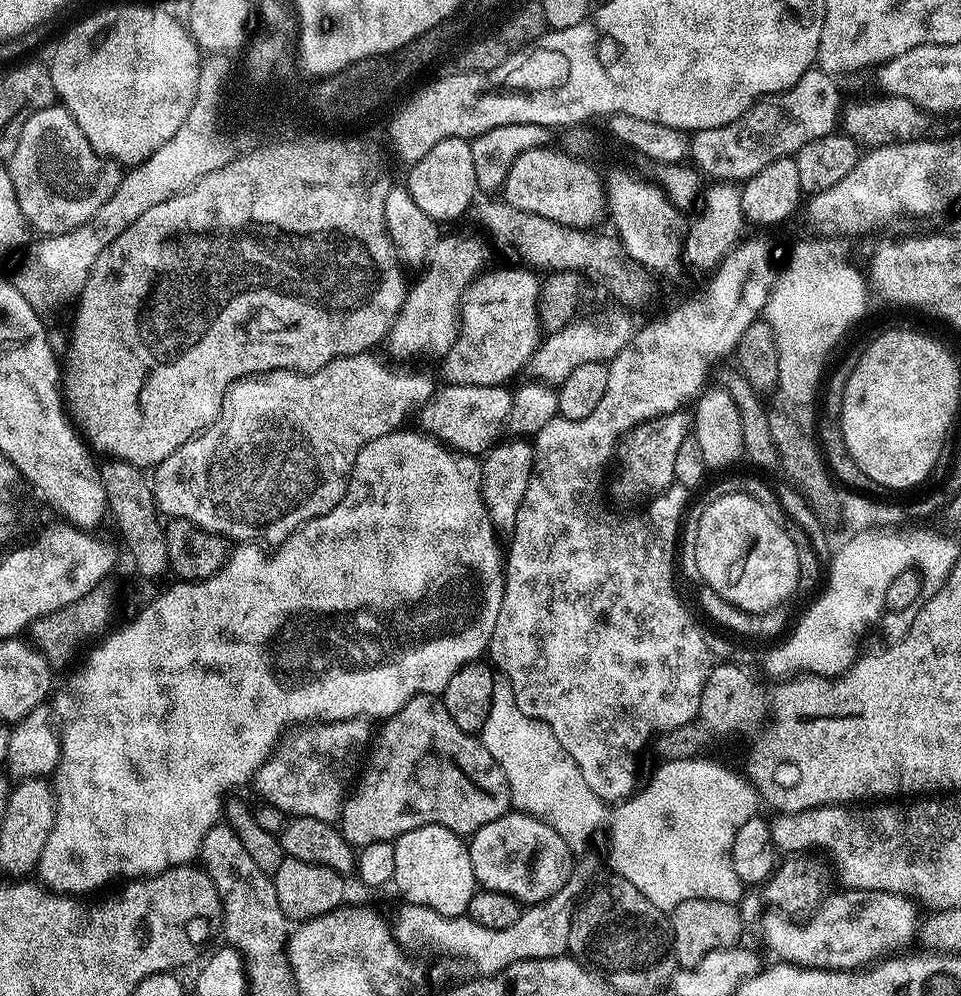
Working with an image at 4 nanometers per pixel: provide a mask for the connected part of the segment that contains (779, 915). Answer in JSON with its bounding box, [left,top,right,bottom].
[758,888,918,972]

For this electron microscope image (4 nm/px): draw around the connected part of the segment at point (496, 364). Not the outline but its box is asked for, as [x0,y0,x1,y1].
[442,266,542,386]

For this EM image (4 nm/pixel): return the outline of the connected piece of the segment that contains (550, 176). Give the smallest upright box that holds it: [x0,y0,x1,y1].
[502,146,608,229]

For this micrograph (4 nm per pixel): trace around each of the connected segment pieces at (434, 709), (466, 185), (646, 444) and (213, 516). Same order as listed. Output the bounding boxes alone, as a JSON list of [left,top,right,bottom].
[[340,695,512,849],[406,138,478,222],[610,411,690,501],[151,352,434,546]]

